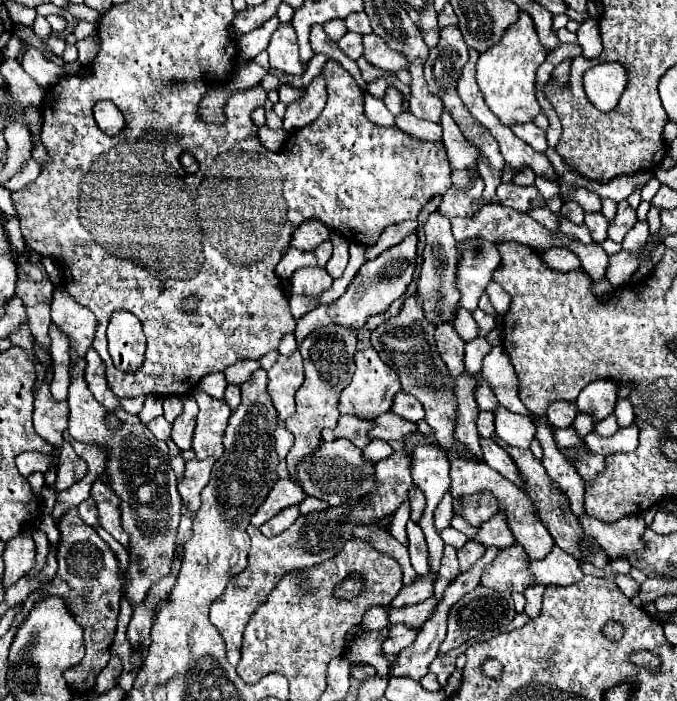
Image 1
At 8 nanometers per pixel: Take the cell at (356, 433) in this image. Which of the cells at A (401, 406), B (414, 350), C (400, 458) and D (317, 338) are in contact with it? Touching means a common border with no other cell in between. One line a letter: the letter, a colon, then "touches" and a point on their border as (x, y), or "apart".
A: apart
B: apart
C: apart
D: touches (329, 427)

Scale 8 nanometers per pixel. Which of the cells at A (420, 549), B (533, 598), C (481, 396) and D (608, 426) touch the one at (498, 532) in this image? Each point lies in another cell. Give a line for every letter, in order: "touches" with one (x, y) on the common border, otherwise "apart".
A: apart
B: apart
C: apart
D: apart

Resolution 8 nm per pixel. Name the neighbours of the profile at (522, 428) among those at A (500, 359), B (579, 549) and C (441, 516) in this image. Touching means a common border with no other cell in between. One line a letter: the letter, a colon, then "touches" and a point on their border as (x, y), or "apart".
A: touches (513, 412)
B: touches (510, 444)
C: apart

